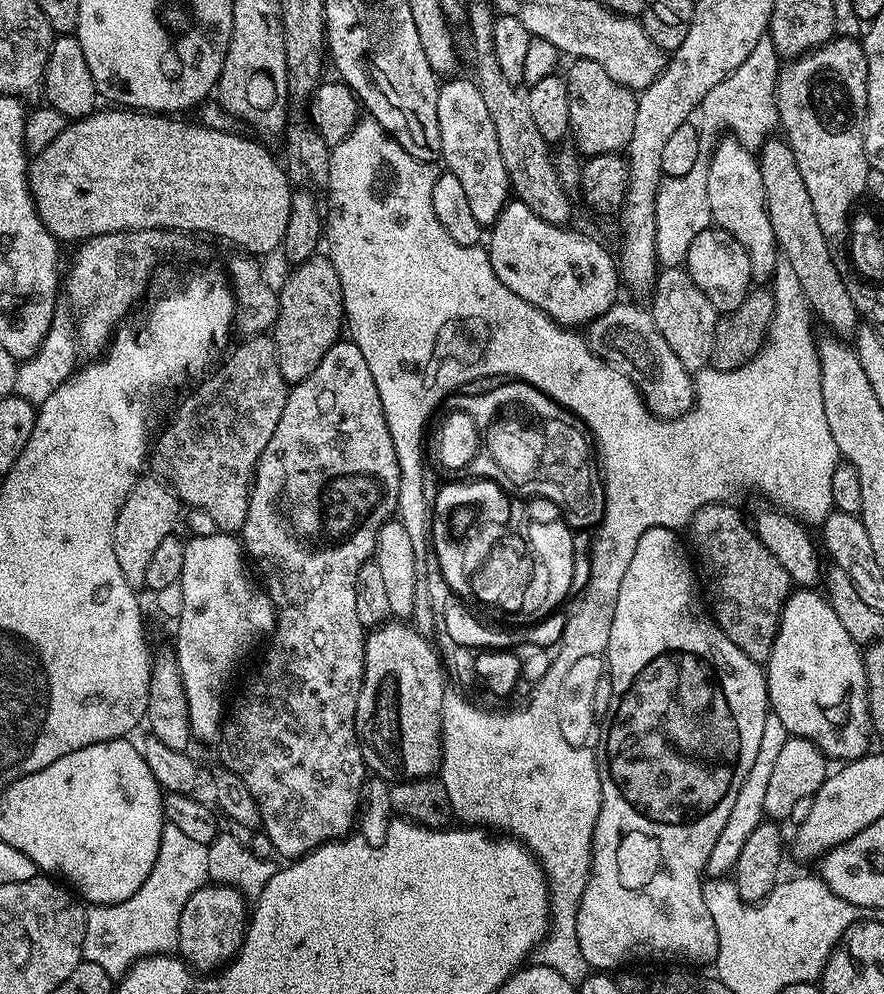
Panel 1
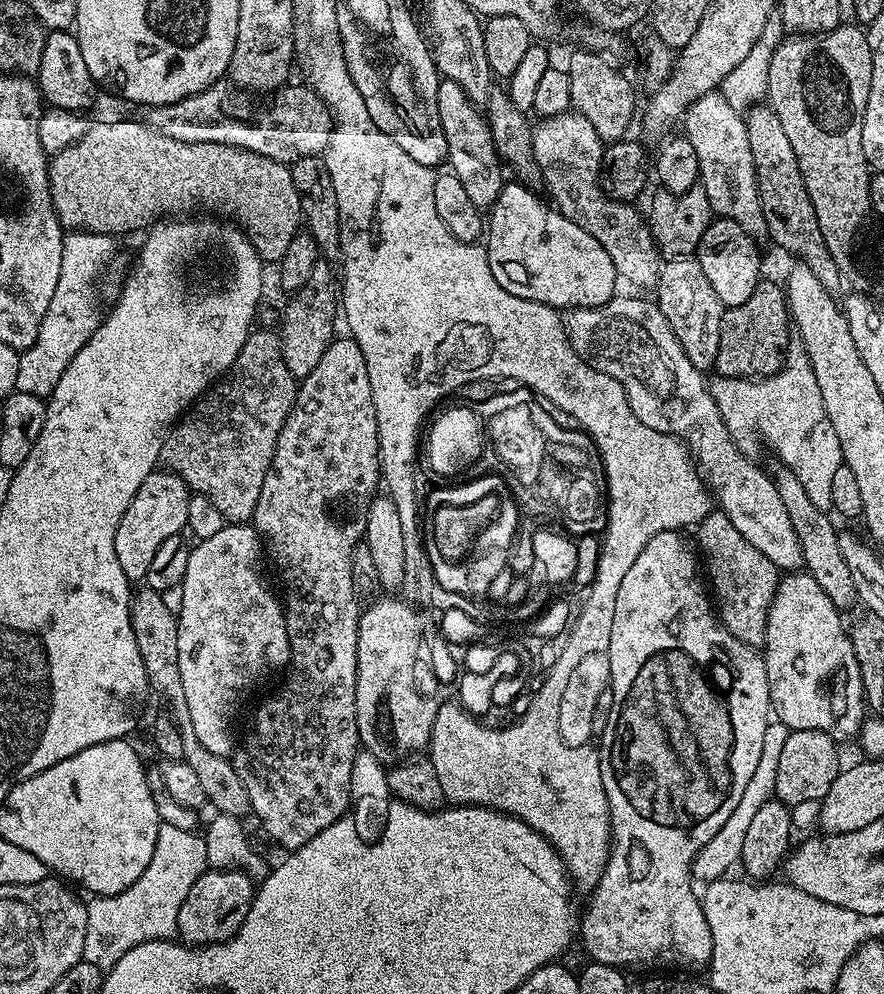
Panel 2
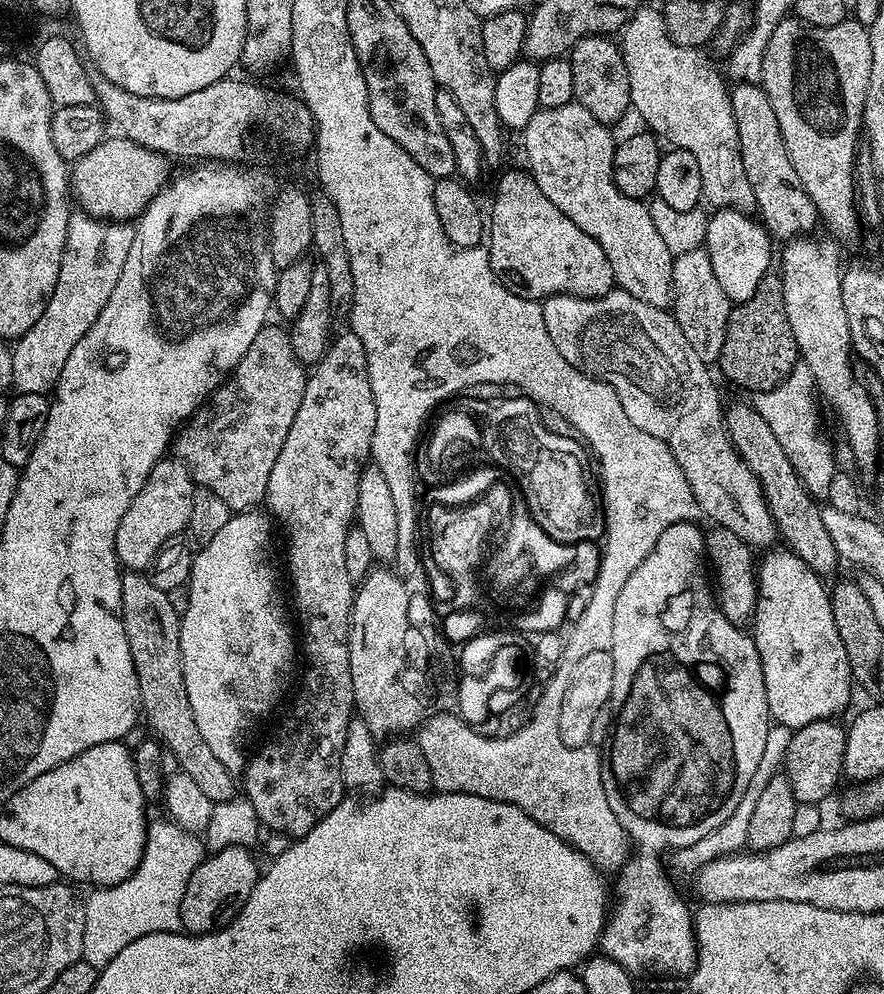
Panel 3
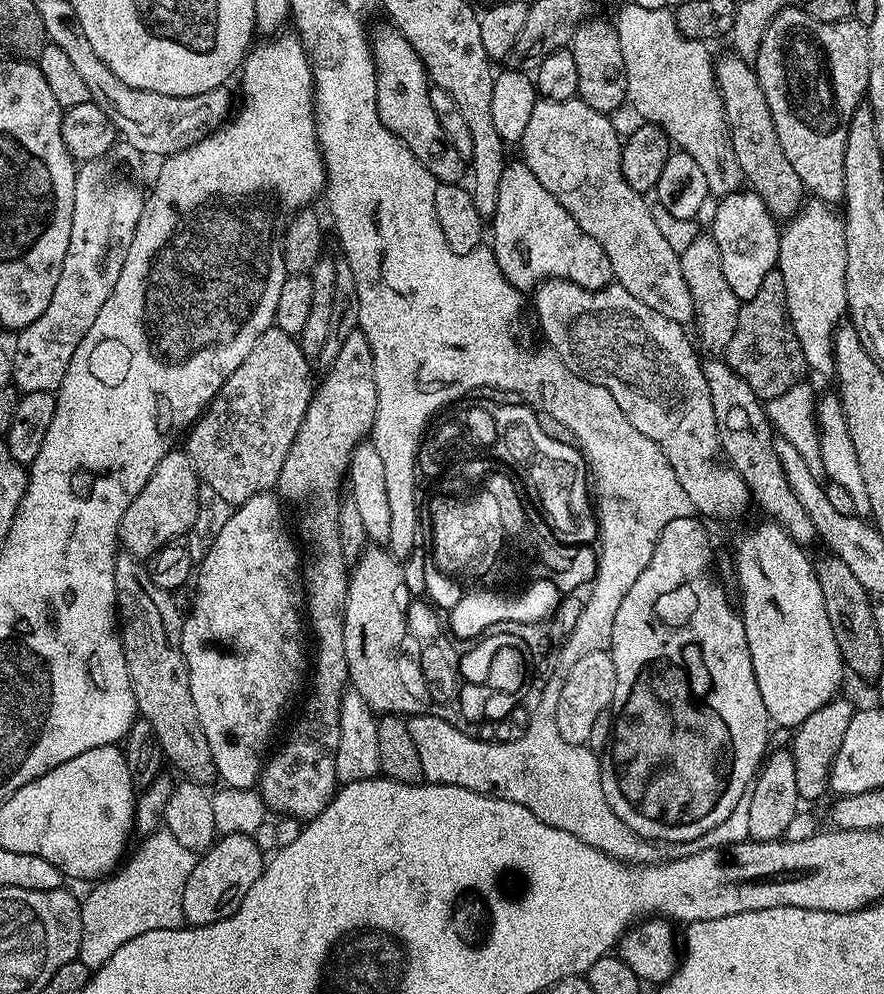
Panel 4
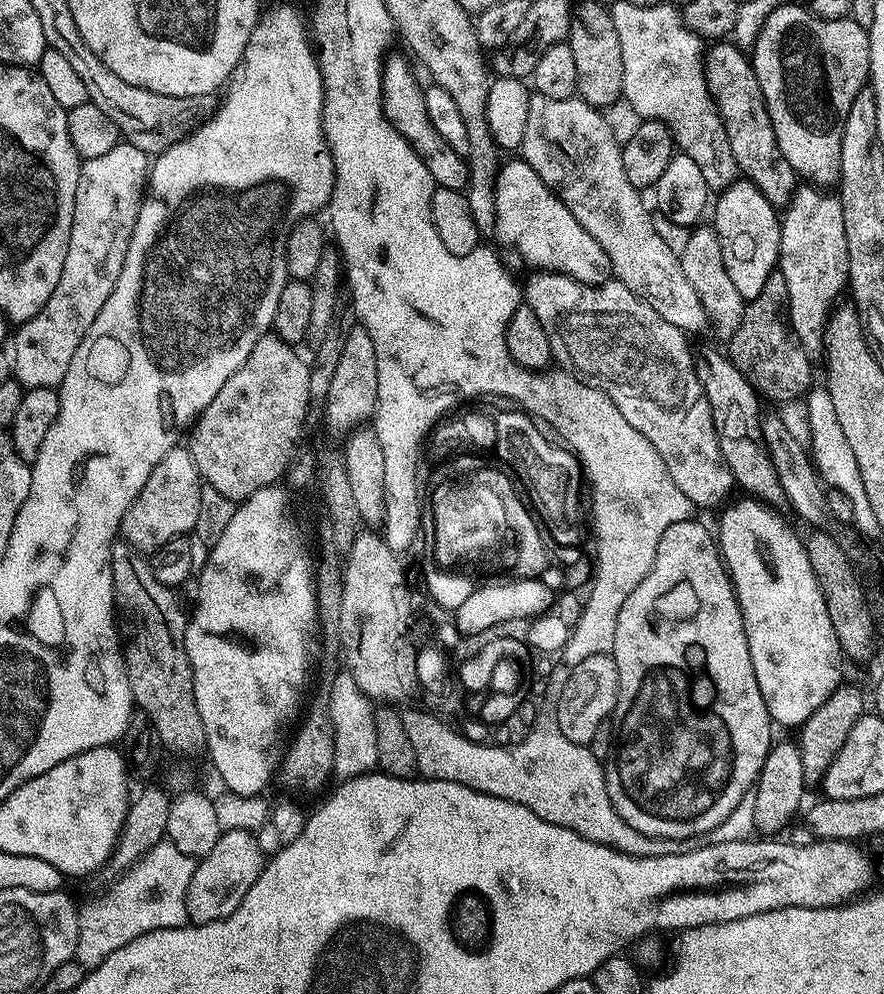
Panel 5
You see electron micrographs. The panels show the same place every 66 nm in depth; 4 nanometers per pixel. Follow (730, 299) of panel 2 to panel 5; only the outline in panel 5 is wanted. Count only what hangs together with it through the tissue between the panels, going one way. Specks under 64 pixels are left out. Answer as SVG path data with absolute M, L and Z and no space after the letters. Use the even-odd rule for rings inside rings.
M738 178L729 188L715 197L716 221L714 227L718 242L722 242L722 258L726 262L726 274L734 281L738 294L744 301L758 298L766 278L777 267L780 258L780 221L777 205L771 204L747 178Z

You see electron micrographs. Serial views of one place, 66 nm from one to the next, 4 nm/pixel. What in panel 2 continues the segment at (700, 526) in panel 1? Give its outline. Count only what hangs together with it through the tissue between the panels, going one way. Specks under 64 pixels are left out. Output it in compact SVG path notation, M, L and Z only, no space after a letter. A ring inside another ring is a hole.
M713 510L702 517L700 523L695 525L695 532L694 544L702 557L702 568L714 597L714 608L720 623L730 630L730 634L734 634L734 638L738 638L738 642L759 649L764 642L768 611L776 585L782 579L781 573L774 562L762 554L762 550L754 550L754 546L750 546L750 542L738 534L734 522L730 522L722 511Z

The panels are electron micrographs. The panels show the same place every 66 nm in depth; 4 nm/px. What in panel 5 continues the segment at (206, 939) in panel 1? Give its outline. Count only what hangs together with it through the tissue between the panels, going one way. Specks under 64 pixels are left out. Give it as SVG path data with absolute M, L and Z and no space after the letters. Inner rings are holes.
M246 830L221 832L218 842L214 842L214 850L199 859L190 878L186 892L189 921L194 924L218 922L234 914L234 910L238 910L238 902L246 898L246 890L250 890L250 886L258 882L265 863L266 857L258 846L256 833Z

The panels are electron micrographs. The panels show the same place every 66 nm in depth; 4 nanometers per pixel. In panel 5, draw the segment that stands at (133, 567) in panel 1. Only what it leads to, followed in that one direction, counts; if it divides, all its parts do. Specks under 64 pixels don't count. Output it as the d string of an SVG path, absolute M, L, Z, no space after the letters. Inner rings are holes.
M177 446L171 448L154 466L150 478L146 478L146 486L138 498L126 510L122 525L123 539L128 541L140 552L151 554L157 552L166 542L179 536L188 536L198 522L198 506L202 502L202 481L198 474L198 466L194 466L194 458L187 447Z

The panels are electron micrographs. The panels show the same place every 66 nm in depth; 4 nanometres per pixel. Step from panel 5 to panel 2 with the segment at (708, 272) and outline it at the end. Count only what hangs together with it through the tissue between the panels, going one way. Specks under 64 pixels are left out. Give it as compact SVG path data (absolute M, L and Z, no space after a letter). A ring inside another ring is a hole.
M673 256L660 265L660 273L654 289L654 303L666 316L674 338L682 346L686 358L701 370L712 370L718 358L718 334L722 334L722 314L724 303L714 294L702 266L692 256Z

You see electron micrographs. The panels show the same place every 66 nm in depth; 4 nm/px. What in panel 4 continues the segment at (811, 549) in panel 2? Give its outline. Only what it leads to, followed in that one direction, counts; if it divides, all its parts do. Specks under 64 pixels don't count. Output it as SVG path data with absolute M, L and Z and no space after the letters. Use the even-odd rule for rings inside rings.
M708 358L703 361L704 377L710 386L710 402L714 406L714 422L720 435L720 451L732 469L746 482L749 497L768 512L767 519L786 530L788 537L801 546L817 543L814 522L810 522L810 514L802 510L802 504L790 490L786 476L782 474L782 464L774 454L774 429L768 419L765 405L760 397L730 370L727 362L720 358Z

